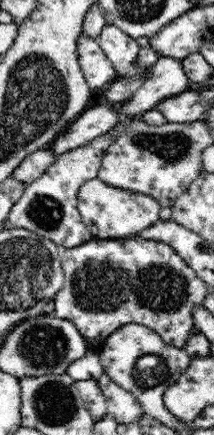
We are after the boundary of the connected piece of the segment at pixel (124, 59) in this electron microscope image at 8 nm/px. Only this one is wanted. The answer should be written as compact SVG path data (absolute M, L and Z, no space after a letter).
M107 24L96 38L107 58L113 63L118 77L148 77L149 68L136 64L140 46L119 28Z

